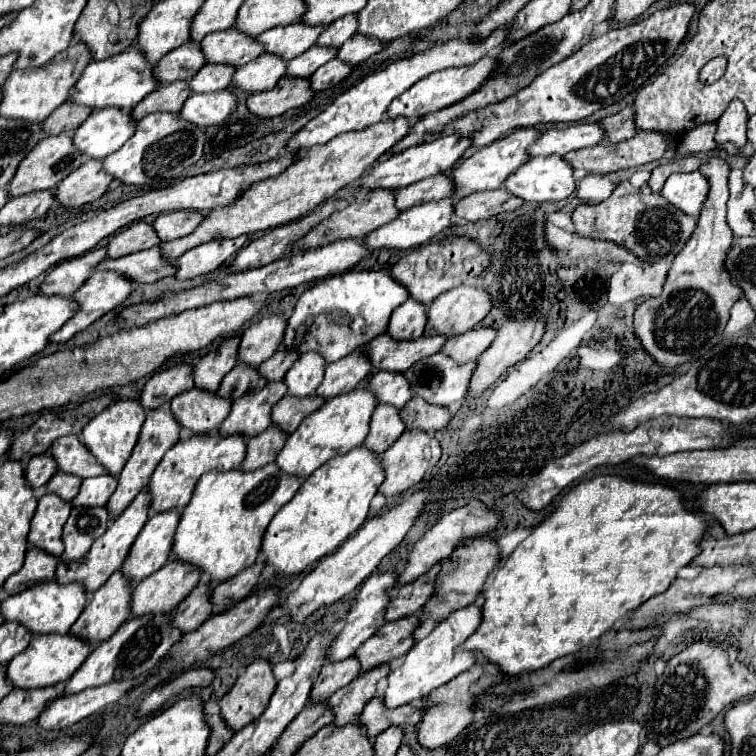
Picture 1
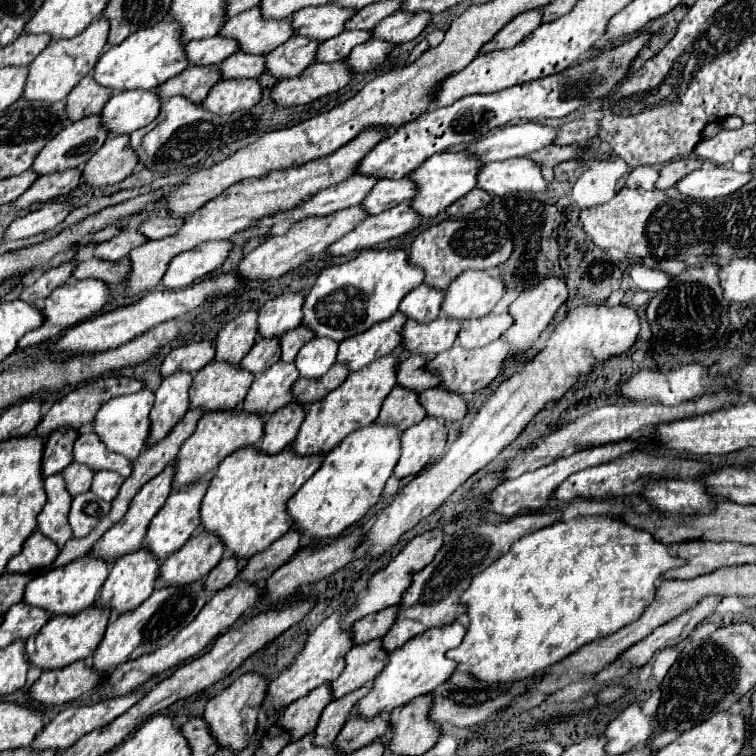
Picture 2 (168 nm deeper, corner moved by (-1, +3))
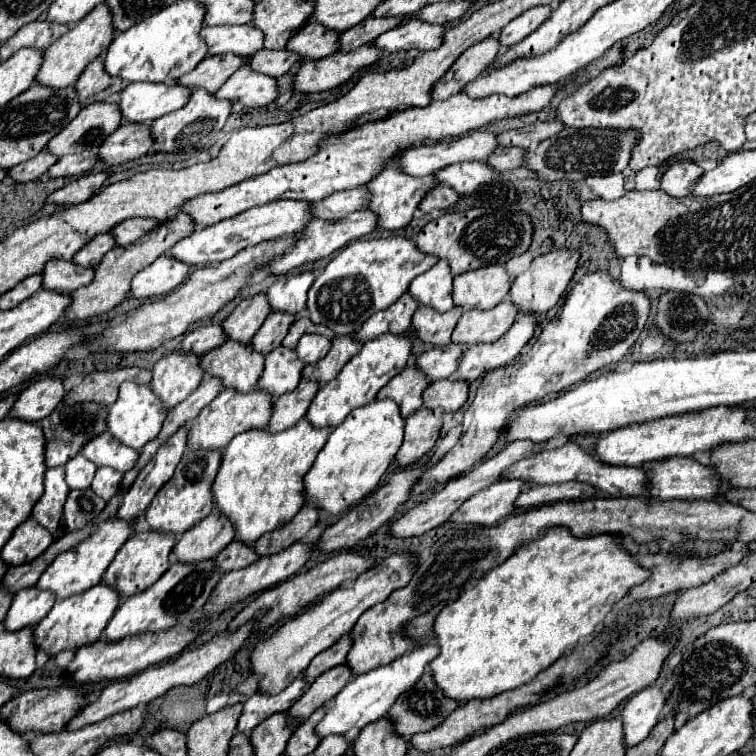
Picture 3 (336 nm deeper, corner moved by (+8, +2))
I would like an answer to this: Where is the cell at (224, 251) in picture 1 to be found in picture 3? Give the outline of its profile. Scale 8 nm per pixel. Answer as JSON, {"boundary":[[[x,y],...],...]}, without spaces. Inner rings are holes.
{"boundary":[[[161,255],[155,259],[151,265],[141,269],[133,281],[131,281],[131,295],[133,297],[155,297],[155,295],[165,295],[171,293],[175,287],[179,287],[187,275],[189,275],[189,265]]]}

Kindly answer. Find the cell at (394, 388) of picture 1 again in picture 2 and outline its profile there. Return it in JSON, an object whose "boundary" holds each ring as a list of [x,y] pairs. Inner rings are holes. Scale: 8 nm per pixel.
{"boundary":[[[410,356],[404,362],[400,362],[396,370],[398,386],[412,390],[416,394],[438,386],[438,376],[434,376],[432,372],[426,372],[426,362],[428,358],[424,356]]]}

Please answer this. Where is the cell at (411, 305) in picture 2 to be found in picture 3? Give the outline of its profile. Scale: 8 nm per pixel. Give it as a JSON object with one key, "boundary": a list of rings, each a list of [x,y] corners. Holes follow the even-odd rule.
{"boundary":[[[441,259],[429,271],[419,275],[409,285],[409,293],[421,303],[437,309],[439,313],[449,311],[453,307],[453,273],[449,263]]]}

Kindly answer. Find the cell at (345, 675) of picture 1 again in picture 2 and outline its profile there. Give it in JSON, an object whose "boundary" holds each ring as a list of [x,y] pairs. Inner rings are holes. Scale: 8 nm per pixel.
{"boundary":[[[332,682],[320,684],[318,688],[314,688],[314,692],[308,692],[306,696],[302,696],[302,700],[290,704],[278,724],[292,734],[292,740],[298,740],[316,728],[318,716],[328,702],[332,702]]]}

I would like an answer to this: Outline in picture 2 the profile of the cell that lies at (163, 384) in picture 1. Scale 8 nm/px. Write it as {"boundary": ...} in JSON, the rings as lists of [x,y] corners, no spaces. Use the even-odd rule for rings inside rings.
{"boundary":[[[192,342],[174,348],[160,366],[160,376],[172,376],[174,372],[198,372],[214,358],[212,342]]]}

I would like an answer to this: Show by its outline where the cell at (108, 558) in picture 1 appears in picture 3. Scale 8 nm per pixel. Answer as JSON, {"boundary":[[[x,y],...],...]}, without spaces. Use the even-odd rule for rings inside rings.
{"boundary":[[[187,425],[179,427],[159,447],[155,457],[139,471],[137,479],[131,483],[131,487],[123,495],[123,505],[117,511],[117,515],[121,519],[127,519],[127,521],[133,521],[135,517],[139,519],[145,513],[145,509],[149,507],[155,493],[173,477],[175,467],[177,467],[183,451],[187,449],[187,445],[185,445],[187,429],[189,429]]]}

